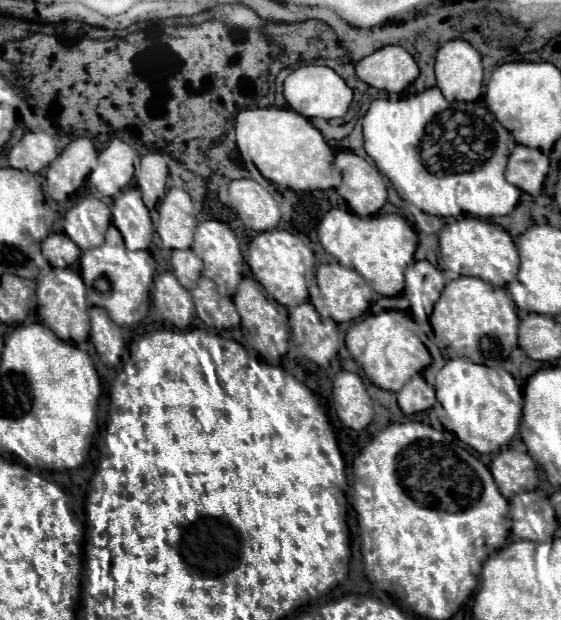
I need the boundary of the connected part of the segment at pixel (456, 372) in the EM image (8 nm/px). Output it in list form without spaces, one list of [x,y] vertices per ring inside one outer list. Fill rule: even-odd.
[[[452,359],[436,375],[434,387],[439,421],[474,451],[496,453],[516,435],[522,419],[523,392],[512,375],[505,375],[500,387],[494,369],[468,359]]]

